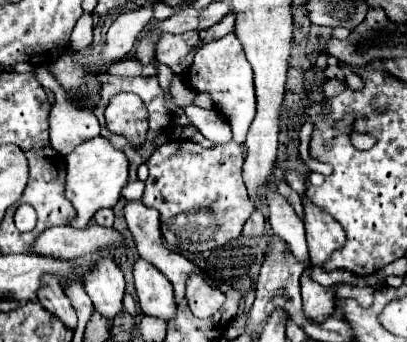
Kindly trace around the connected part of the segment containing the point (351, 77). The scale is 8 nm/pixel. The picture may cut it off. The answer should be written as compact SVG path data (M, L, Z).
M341 63L340 67L346 77L346 83L347 85L353 89L353 90L360 90L363 87L363 81L359 76L356 76L353 71L349 68L349 66L342 65Z

